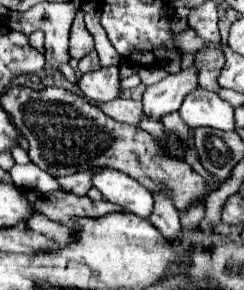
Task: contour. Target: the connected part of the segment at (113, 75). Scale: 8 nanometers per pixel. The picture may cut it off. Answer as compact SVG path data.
M102 67L86 73L80 77L78 87L94 103L114 101L120 97L120 71L118 67Z

